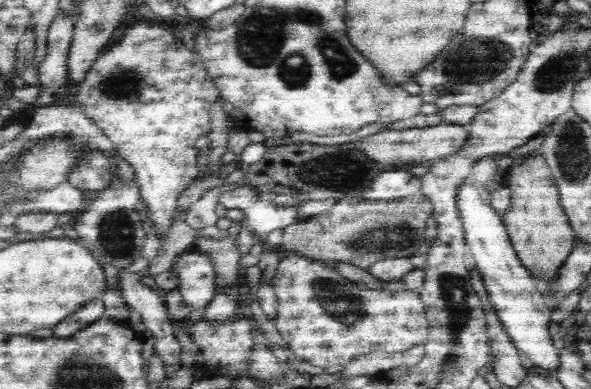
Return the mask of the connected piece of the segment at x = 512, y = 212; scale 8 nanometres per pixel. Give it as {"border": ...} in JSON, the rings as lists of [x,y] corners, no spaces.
{"border":[[[538,152],[509,168],[504,182],[511,189],[511,200],[502,218],[513,248],[521,264],[547,287],[574,248],[575,232],[562,208],[558,186],[545,158]]]}

